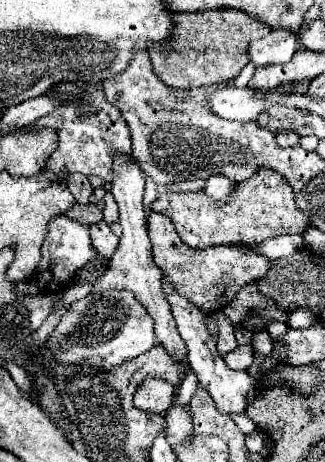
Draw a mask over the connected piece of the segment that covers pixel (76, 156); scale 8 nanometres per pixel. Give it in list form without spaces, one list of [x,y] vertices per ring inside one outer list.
[[[58,83],[56,93],[74,93],[78,99],[70,101],[64,107],[54,109],[50,115],[38,119],[38,127],[52,127],[58,131],[58,149],[46,161],[46,167],[52,169],[58,179],[66,179],[72,173],[98,175],[104,181],[110,181],[110,161],[114,153],[130,153],[130,129],[122,119],[120,111],[106,101],[104,91],[88,83]]]

